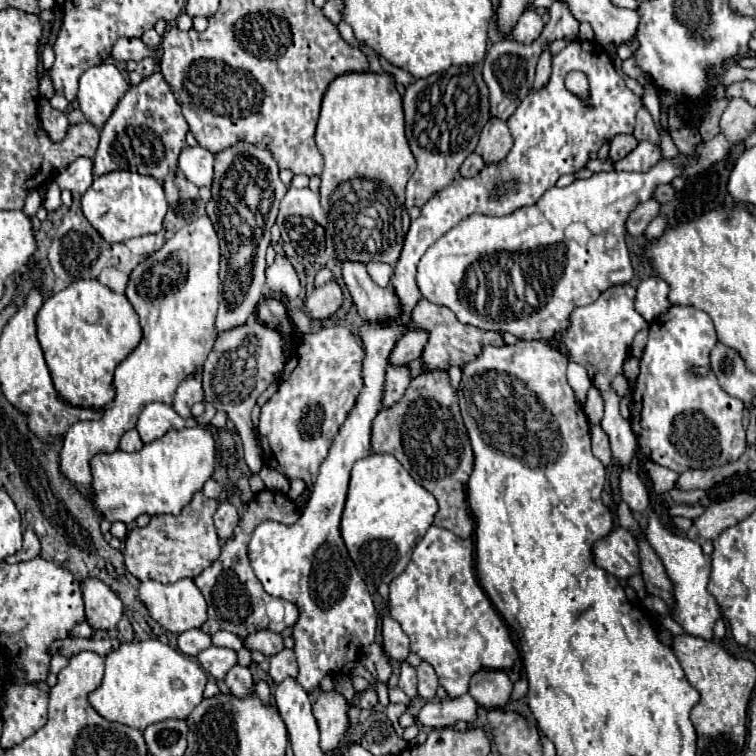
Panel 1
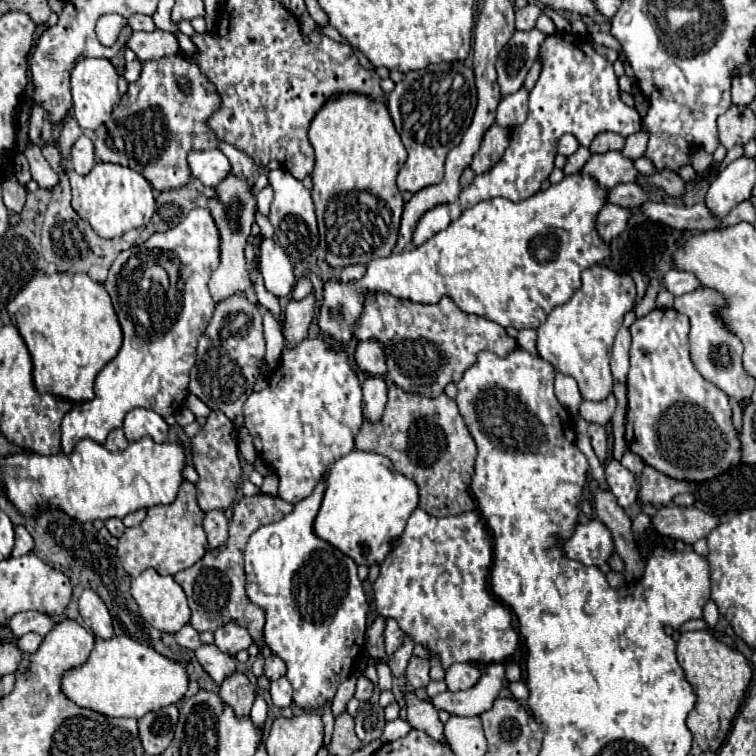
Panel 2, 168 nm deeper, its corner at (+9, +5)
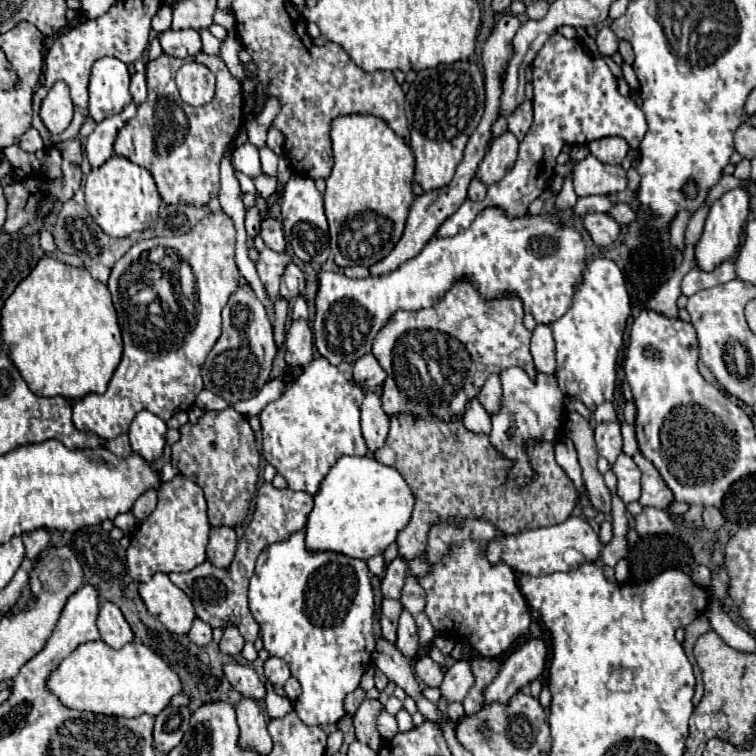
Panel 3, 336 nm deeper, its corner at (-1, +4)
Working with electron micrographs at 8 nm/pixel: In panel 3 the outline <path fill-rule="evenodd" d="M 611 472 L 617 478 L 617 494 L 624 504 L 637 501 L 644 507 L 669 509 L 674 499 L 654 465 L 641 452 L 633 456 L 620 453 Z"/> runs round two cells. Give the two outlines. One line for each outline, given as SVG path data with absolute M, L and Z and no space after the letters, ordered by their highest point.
M639 451L633 456L633 459L641 471L641 496L637 502L644 507L668 510L674 496L670 488L663 482L658 470L655 470L654 465Z
M620 453L611 472L617 478L617 494L624 504L637 501L641 496L641 471L628 454Z

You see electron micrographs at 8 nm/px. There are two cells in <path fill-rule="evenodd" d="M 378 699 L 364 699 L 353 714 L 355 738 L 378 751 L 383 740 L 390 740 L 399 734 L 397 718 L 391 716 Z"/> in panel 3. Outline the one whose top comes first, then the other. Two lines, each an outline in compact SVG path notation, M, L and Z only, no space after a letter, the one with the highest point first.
M364 699L353 714L353 726L355 729L355 738L367 744L374 751L378 751L383 744L380 733L377 730L378 715L384 709L378 699Z
M382 709L377 719L377 730L380 733L381 739L390 740L394 738L396 734L399 734L397 718L388 714L386 709Z

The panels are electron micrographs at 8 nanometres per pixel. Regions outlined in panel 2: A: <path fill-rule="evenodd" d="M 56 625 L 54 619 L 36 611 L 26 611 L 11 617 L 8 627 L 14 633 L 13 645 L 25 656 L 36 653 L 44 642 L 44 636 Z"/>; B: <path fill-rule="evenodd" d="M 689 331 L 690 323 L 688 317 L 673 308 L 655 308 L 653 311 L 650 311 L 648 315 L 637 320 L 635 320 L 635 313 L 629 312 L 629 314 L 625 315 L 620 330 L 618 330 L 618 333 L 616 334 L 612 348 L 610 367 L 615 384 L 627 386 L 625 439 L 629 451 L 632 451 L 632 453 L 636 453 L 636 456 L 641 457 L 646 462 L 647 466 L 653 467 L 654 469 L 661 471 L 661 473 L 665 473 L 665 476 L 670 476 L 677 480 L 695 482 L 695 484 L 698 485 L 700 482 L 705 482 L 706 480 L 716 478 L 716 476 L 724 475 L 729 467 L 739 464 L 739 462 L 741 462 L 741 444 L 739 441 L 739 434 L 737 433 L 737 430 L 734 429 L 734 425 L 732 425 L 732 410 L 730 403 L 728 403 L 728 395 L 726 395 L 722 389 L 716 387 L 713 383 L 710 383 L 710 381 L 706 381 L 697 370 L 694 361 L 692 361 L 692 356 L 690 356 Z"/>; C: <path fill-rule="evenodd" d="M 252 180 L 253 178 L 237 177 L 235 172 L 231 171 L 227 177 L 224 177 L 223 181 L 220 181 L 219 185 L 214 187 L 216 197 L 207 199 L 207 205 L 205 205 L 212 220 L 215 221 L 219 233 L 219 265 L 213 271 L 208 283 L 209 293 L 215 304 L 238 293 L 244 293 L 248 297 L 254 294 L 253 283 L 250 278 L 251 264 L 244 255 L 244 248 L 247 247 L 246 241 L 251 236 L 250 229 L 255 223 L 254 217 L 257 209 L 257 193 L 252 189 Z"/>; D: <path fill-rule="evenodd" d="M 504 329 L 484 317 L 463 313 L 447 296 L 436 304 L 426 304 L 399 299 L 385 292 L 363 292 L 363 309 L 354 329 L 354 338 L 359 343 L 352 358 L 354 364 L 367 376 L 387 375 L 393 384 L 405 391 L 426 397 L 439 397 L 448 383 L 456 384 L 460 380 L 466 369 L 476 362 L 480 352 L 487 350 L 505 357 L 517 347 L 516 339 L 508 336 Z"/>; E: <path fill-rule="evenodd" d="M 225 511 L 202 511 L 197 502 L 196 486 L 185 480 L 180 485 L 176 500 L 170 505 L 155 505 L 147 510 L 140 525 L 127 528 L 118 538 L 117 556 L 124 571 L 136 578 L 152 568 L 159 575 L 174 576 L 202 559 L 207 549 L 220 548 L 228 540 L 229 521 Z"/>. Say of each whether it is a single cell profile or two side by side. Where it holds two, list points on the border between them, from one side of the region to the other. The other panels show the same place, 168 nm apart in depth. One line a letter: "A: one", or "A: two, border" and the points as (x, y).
A: two, border (43, 636), (31, 631), (15, 638)
B: two, border (635, 320), (629, 327), (629, 367), (625, 384)
C: one
D: two, border (359, 342), (361, 340), (377, 339), (383, 345), (387, 374)
E: two, border (205, 512), (202, 519), (202, 528), (206, 535), (208, 548)

